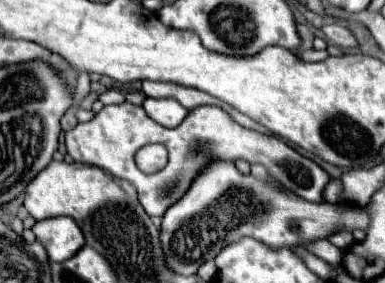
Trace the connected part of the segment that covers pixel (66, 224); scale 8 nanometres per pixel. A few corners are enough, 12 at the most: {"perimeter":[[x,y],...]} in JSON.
{"perimeter":[[73,217],[37,221],[33,233],[51,261],[67,261],[85,245]]}

